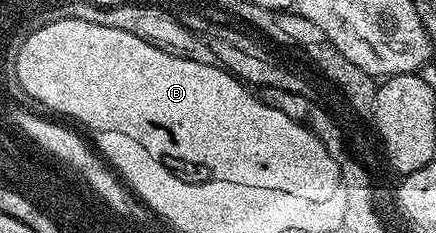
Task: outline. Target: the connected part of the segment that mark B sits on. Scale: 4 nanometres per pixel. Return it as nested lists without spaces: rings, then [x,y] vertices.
[[[60,16],[56,23],[38,27],[22,44],[17,56],[17,76],[24,94],[28,93],[34,101],[41,102],[46,109],[53,110],[56,114],[65,114],[66,117],[81,122],[81,127],[95,126],[111,128],[111,130],[125,130],[126,132],[128,130],[166,130],[166,132],[170,132],[174,150],[178,154],[186,154],[184,160],[186,160],[188,168],[192,168],[192,160],[194,160],[194,168],[198,168],[202,176],[230,178],[235,182],[277,187],[282,191],[289,191],[291,194],[303,195],[304,198],[313,199],[315,202],[330,200],[333,195],[333,187],[338,181],[336,166],[332,166],[332,162],[328,162],[328,154],[324,154],[322,144],[314,141],[312,131],[300,122],[290,120],[290,116],[278,112],[278,108],[270,108],[264,104],[239,78],[235,78],[221,67],[211,67],[208,64],[180,59],[179,56],[169,54],[166,50],[160,50],[157,46],[146,44],[146,40],[138,40],[138,36],[130,36],[130,32],[118,32],[118,28],[106,28],[102,24]]]

